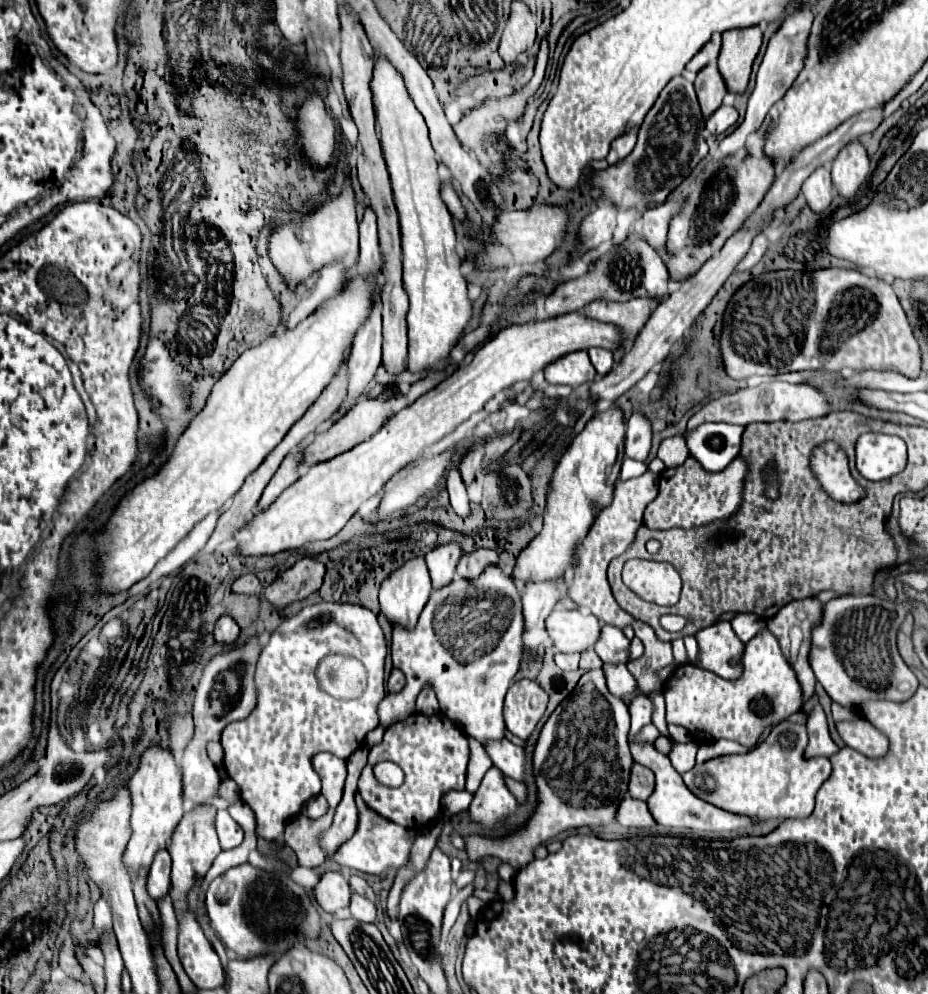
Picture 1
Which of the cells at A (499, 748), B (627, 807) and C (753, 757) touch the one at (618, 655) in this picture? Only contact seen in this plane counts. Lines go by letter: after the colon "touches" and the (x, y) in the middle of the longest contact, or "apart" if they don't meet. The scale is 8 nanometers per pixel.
A: apart
B: apart
C: apart

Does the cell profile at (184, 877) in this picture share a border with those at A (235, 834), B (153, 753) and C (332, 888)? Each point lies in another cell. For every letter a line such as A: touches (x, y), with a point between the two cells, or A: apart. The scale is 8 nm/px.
A: touches (216, 832)
B: touches (175, 828)
C: apart

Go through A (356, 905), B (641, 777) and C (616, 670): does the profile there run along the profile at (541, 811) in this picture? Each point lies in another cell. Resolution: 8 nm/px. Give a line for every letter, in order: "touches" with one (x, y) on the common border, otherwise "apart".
A: apart
B: touches (629, 776)
C: touches (608, 687)

